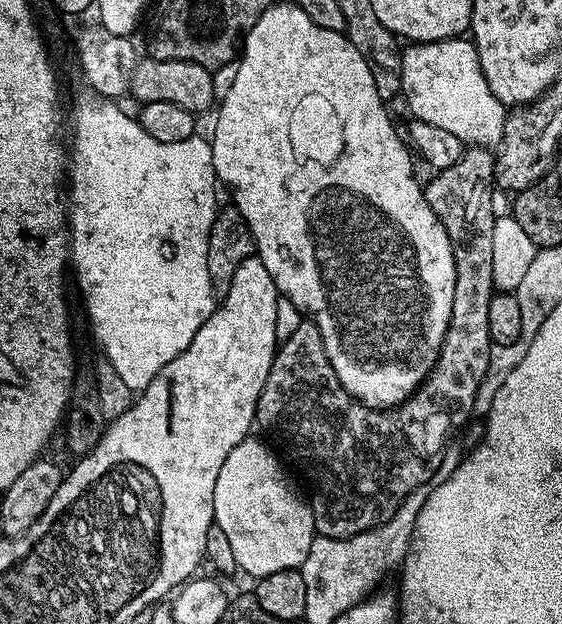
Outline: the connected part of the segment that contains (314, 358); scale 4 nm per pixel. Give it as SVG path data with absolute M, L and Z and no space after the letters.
M466 147L455 166L440 169L434 175L437 177L430 184L424 185L425 200L443 222L453 243L457 277L451 322L445 340L441 343L441 352L429 375L425 377L424 384L408 400L398 407L382 410L369 408L352 396L339 382L327 358L323 338L312 319L302 319L302 324L295 325L293 333L286 340L284 337L280 341L271 362L271 374L267 374L267 382L263 386L265 400L259 398L257 403L255 424L258 429L262 428L266 432L264 435L276 445L280 455L290 465L293 463L297 467L296 475L301 480L309 475L314 488L314 503L309 509L313 511L313 526L318 536L342 540L363 534L390 520L415 489L429 484L437 476L441 458L450 447L449 439L453 431L461 423L464 425L470 419L468 416L472 414L473 408L478 407L479 386L487 374L491 350L495 346L487 322L489 303L495 295L492 282L494 159L490 149Z

